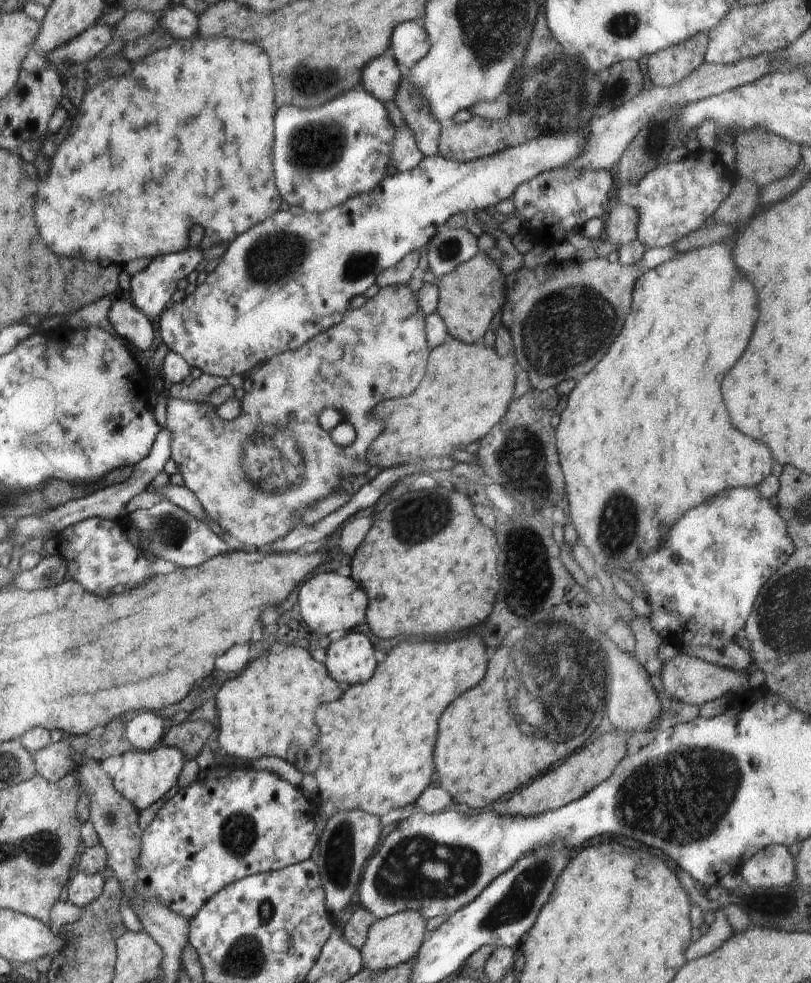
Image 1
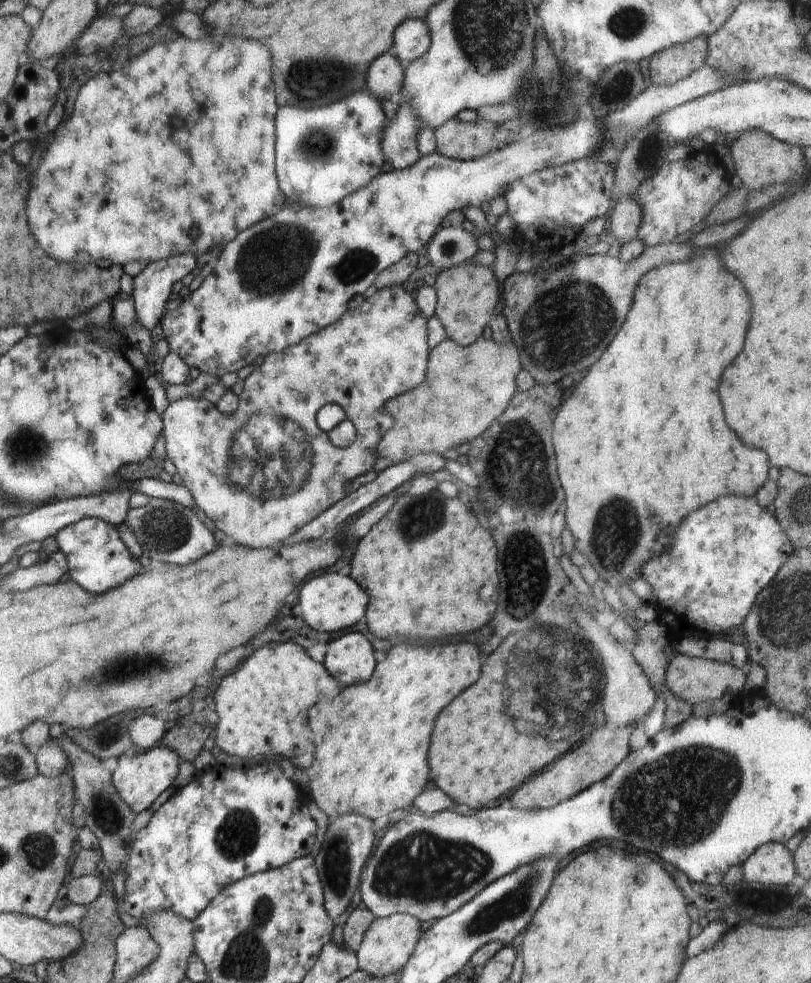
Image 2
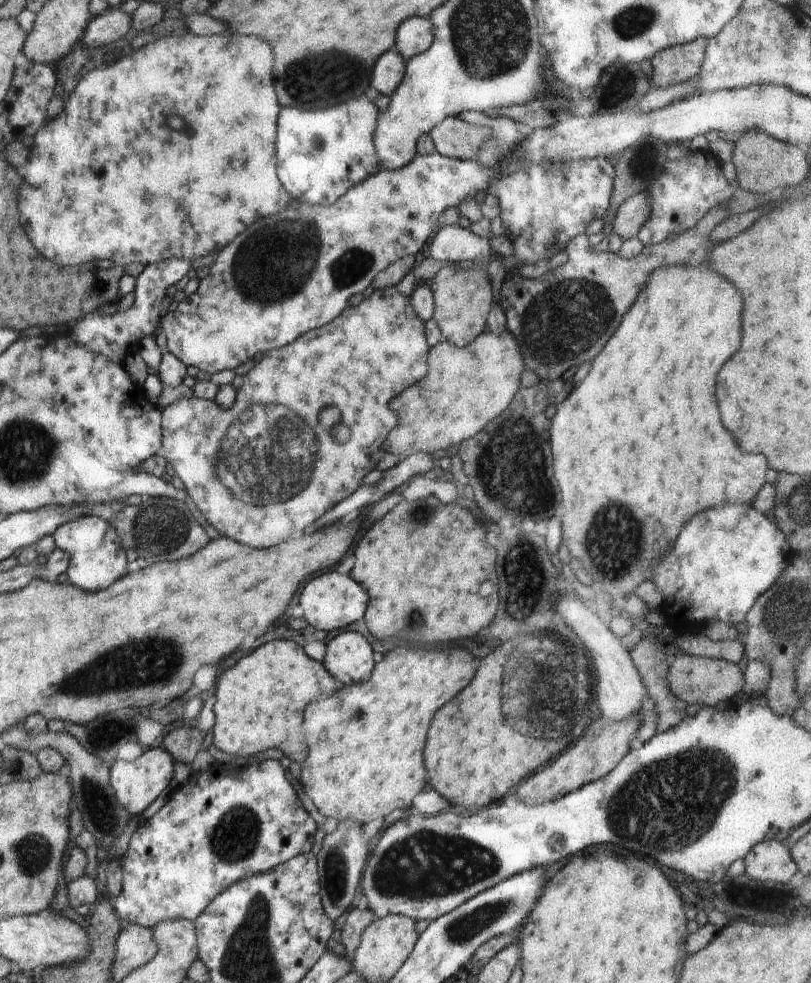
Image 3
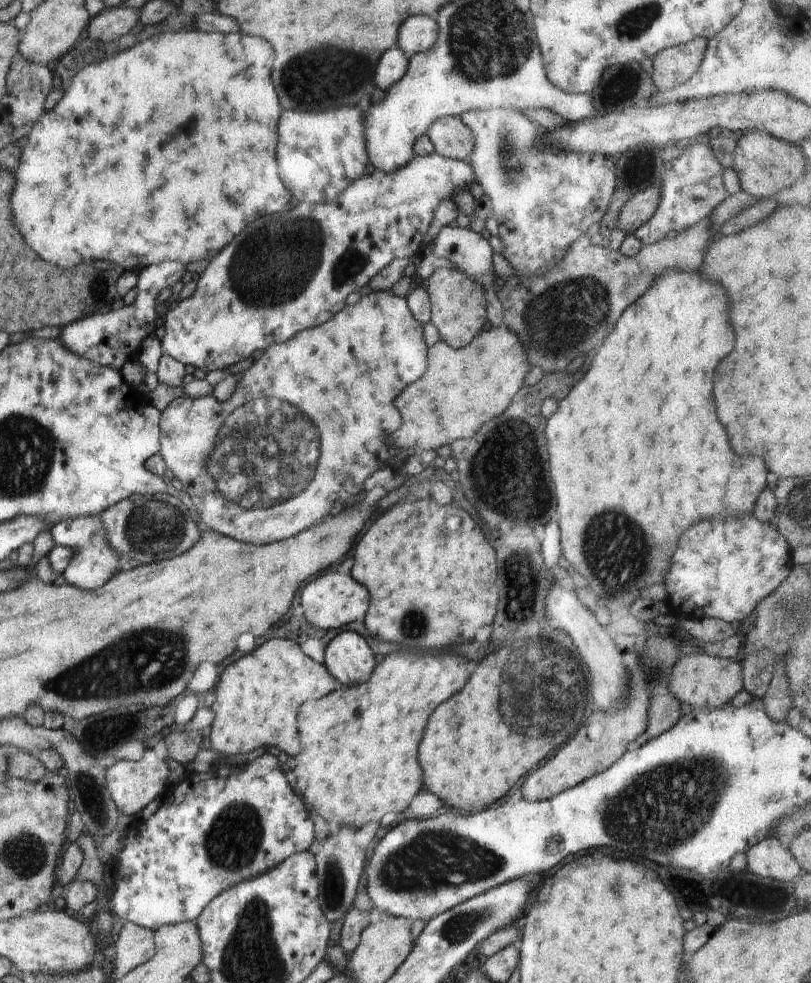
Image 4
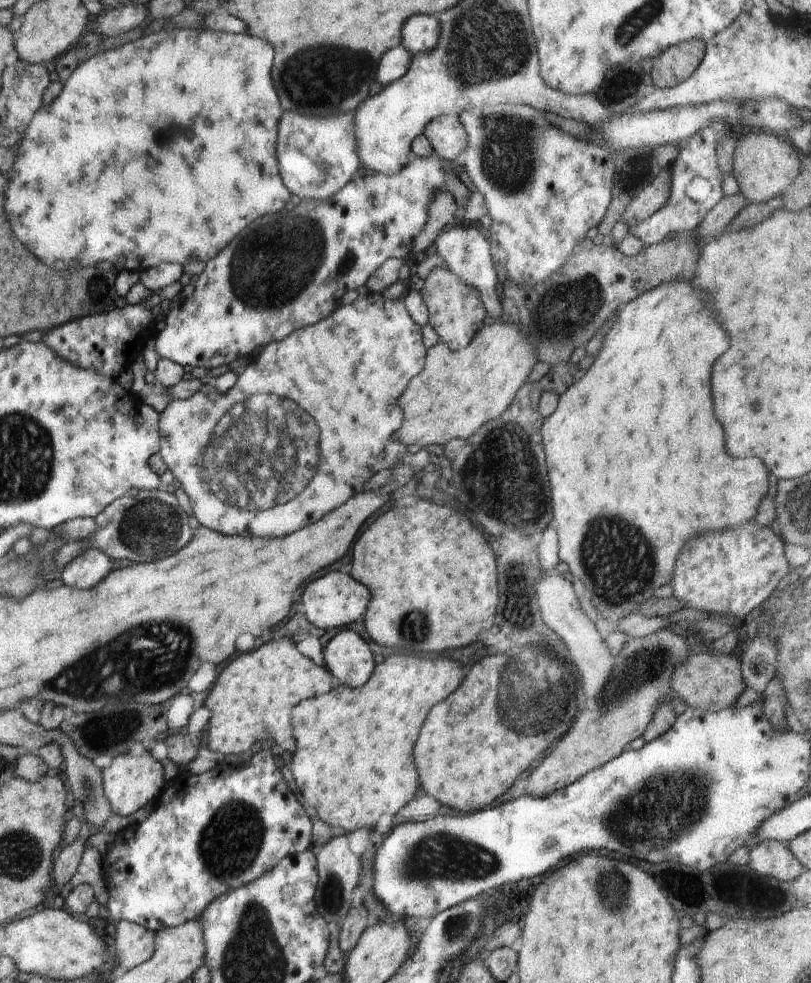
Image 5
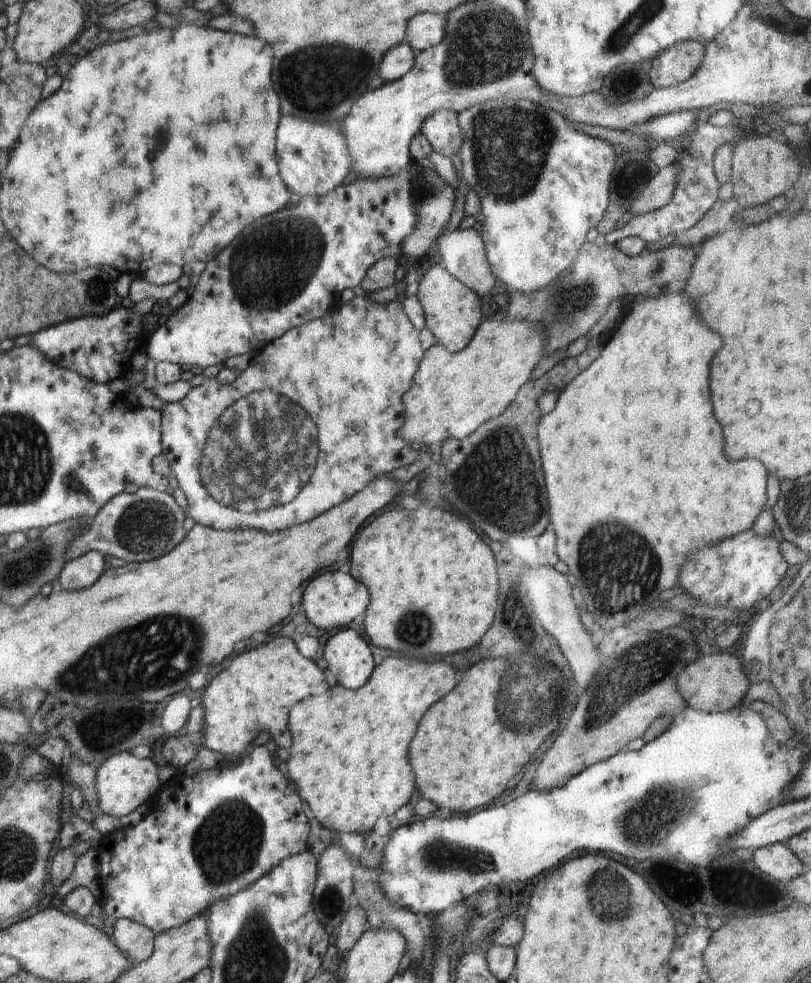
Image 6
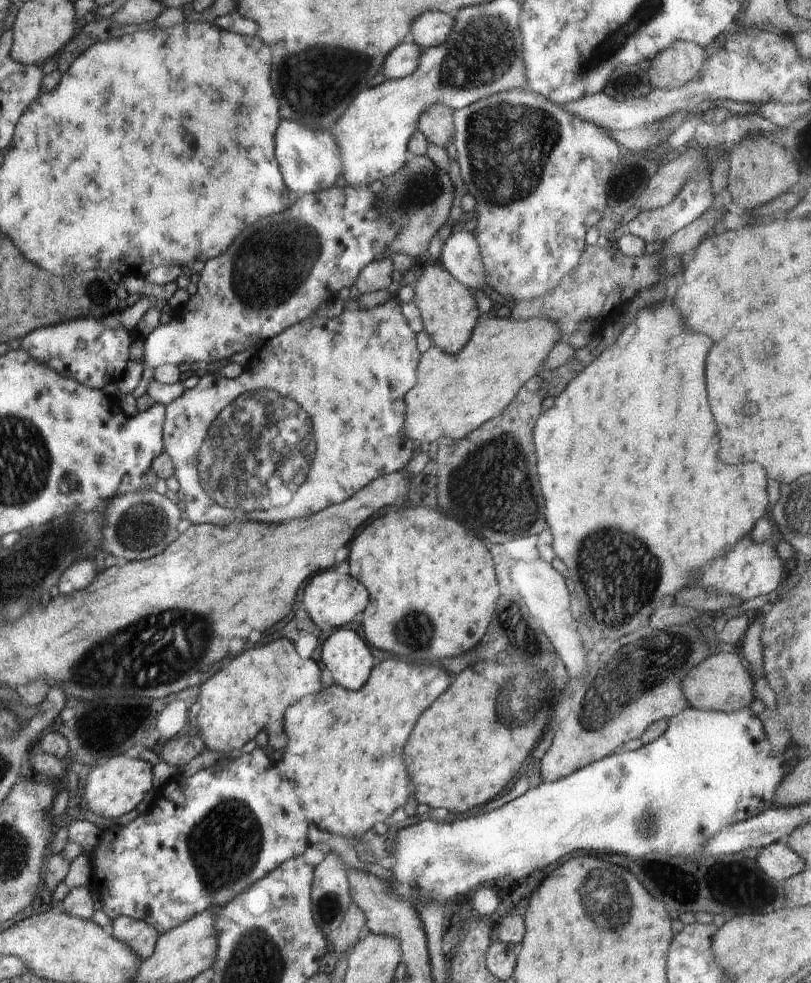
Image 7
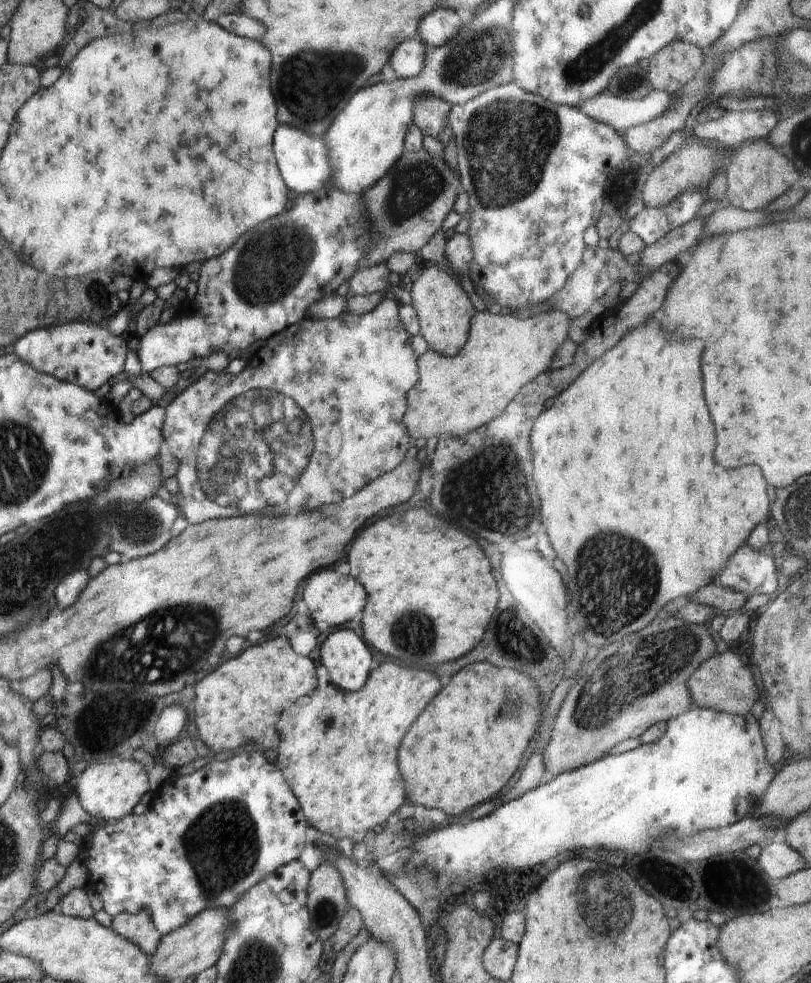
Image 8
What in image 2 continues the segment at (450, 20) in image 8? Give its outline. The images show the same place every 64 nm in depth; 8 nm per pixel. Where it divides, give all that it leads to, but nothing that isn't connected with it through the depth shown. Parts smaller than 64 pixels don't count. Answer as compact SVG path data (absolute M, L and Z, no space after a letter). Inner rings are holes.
M406 20L398 26L398 30L394 34L396 52L393 53L405 67L407 63L414 62L422 54L426 54L426 51L430 48L430 43L431 38L426 22Z

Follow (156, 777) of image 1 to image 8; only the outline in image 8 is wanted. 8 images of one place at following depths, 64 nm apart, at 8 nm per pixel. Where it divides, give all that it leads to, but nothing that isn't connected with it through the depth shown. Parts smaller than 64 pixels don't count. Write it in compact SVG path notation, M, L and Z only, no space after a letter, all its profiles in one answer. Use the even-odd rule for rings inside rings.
M121 759L116 763L91 762L89 765L75 780L73 793L91 818L103 822L118 821L122 816L126 817L128 812L132 812L132 808L140 802L142 794L148 790L146 772L140 761Z

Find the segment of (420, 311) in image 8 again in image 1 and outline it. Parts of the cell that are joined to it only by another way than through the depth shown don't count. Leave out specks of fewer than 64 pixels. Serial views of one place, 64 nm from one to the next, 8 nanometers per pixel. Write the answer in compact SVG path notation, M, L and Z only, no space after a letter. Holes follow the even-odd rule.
M482 250L470 260L456 265L452 272L441 276L438 288L437 312L444 320L448 334L470 345L483 340L484 334L494 328L508 292L499 264L488 256L488 251Z

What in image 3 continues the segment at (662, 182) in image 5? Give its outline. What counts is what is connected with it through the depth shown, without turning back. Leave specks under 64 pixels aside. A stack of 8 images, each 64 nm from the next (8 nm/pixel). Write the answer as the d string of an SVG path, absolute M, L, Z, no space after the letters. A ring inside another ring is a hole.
M646 191L632 195L618 206L612 232L618 234L622 240L636 237L642 225L649 221L651 210Z

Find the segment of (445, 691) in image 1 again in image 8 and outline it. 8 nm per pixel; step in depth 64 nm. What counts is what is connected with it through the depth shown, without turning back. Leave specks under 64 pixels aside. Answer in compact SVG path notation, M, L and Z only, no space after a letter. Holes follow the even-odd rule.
M383 662L374 665L364 688L358 692L346 692L332 684L320 688L318 684L318 688L308 694L308 702L300 706L296 702L290 708L282 710L276 722L276 732L280 736L280 744L276 748L276 764L280 766L284 781L295 795L309 826L335 839L346 836L353 843L358 843L370 837L366 836L368 830L372 830L374 826L382 826L404 804L404 784L396 766L396 750L406 730L420 716L424 706L434 698L438 690L440 684L434 674ZM324 708L334 710L334 718L322 722L326 724L326 728L320 730L320 712ZM340 714L342 724L338 724L336 720Z

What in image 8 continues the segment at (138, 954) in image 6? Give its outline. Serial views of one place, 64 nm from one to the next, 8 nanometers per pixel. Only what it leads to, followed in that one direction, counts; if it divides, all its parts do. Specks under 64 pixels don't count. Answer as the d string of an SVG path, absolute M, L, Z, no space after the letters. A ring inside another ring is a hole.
M147 912L137 914L119 913L111 923L111 928L117 933L135 943L146 955L153 957L158 944L163 938L151 922Z

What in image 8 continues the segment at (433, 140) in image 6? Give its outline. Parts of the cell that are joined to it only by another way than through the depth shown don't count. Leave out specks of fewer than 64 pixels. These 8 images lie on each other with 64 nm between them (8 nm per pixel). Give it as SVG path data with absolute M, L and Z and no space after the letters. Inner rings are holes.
M425 94L413 107L413 124L422 134L438 138L438 134L448 125L451 105L441 97Z

